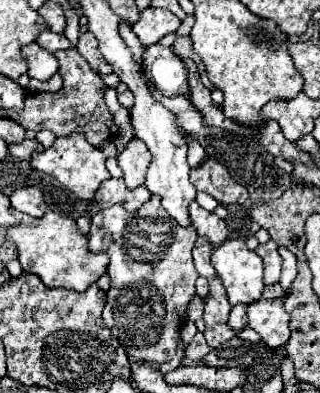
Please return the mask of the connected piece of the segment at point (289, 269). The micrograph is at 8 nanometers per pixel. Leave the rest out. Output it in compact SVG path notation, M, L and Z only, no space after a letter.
M280 246L278 248L280 256L284 258L284 264L282 264L282 278L280 278L280 284L284 286L284 292L288 290L288 286L292 284L292 280L296 278L296 272L298 272L298 266L296 266L296 256L286 248L286 246Z

